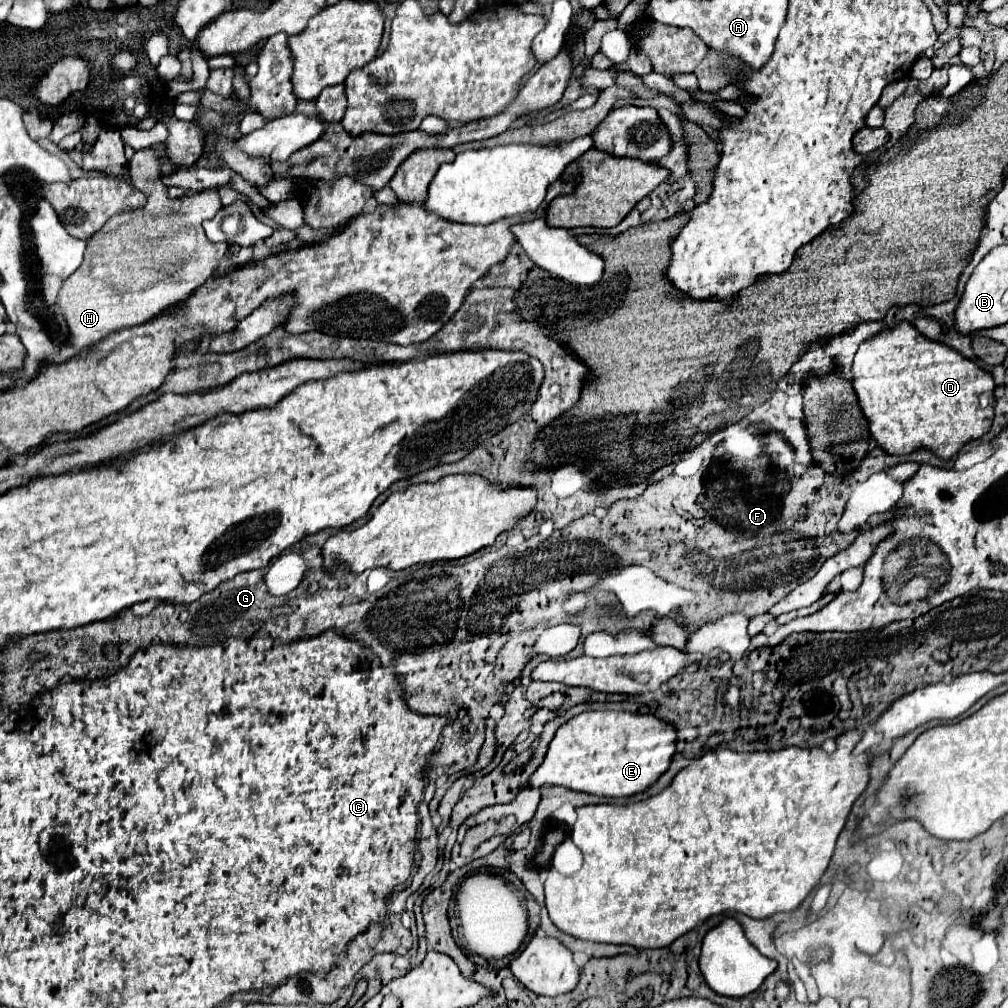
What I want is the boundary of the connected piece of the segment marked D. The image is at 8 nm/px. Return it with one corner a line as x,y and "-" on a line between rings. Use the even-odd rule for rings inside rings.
909,322
863,342
853,360
853,374
853,388
869,420
869,432
887,454
901,456
925,448
951,460
963,444
991,430
993,376
953,348
927,340

